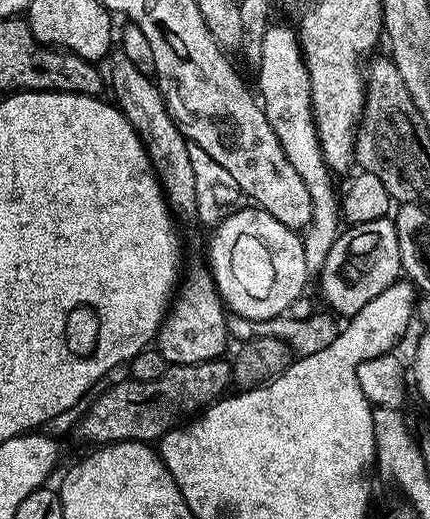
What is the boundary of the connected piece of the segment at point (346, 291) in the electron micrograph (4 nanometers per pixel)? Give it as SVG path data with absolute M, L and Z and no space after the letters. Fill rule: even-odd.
M391 218L353 224L346 230L339 234L329 251L319 278L324 297L333 307L331 310L339 316L353 317L373 297L379 296L401 278L402 257L399 234Z

